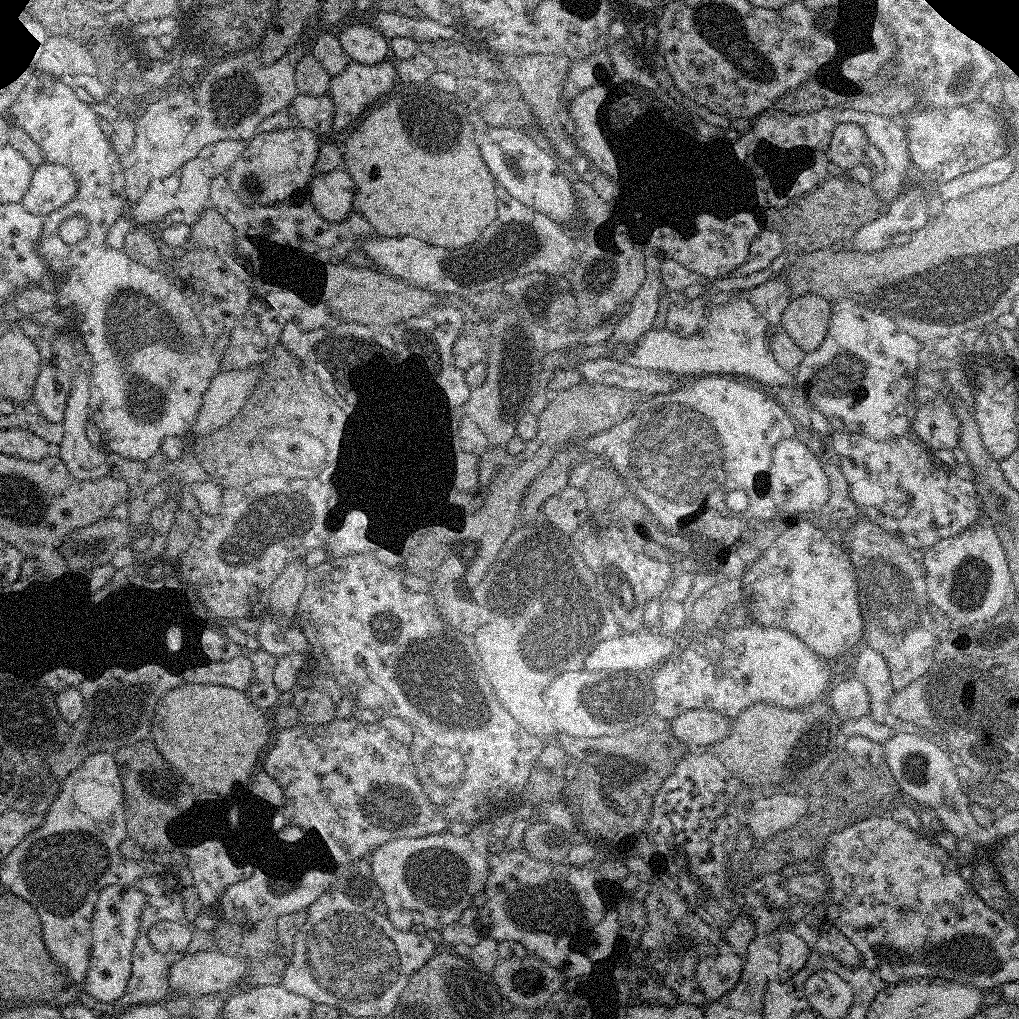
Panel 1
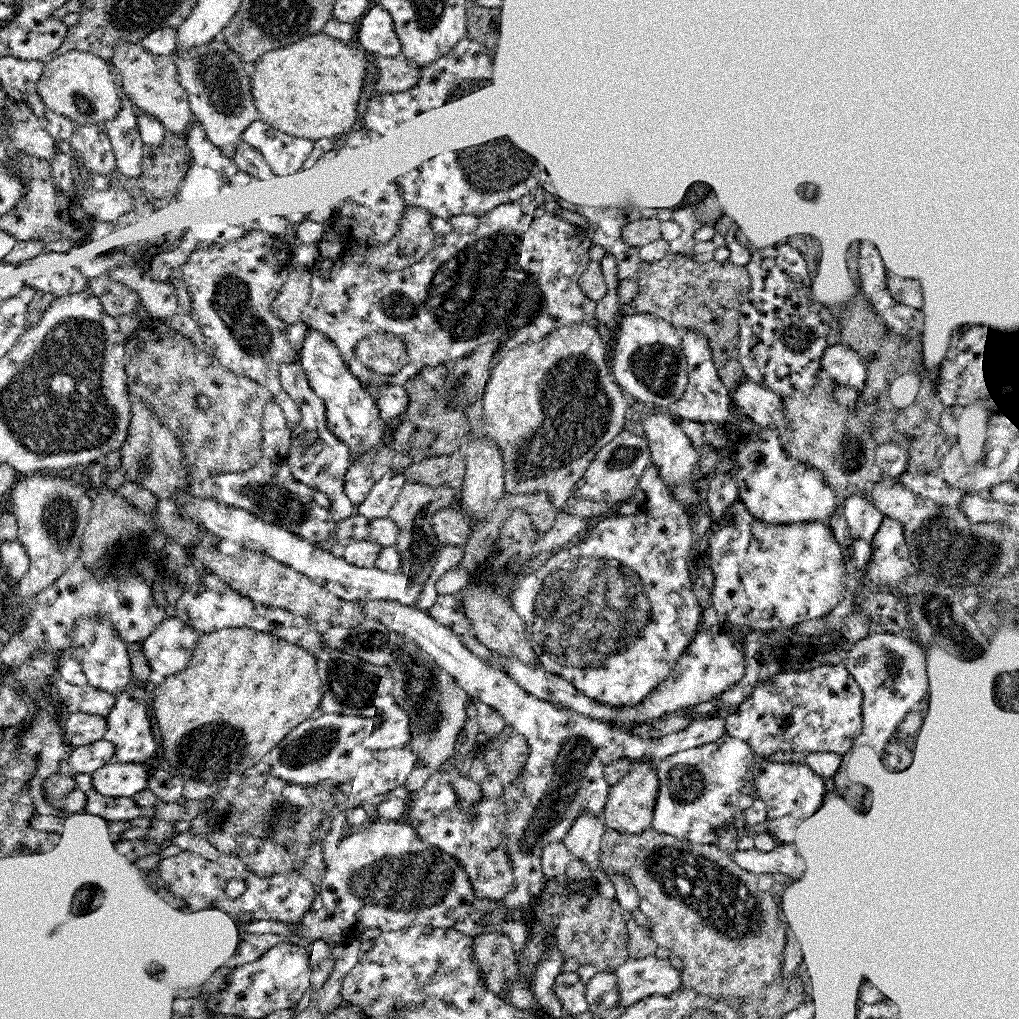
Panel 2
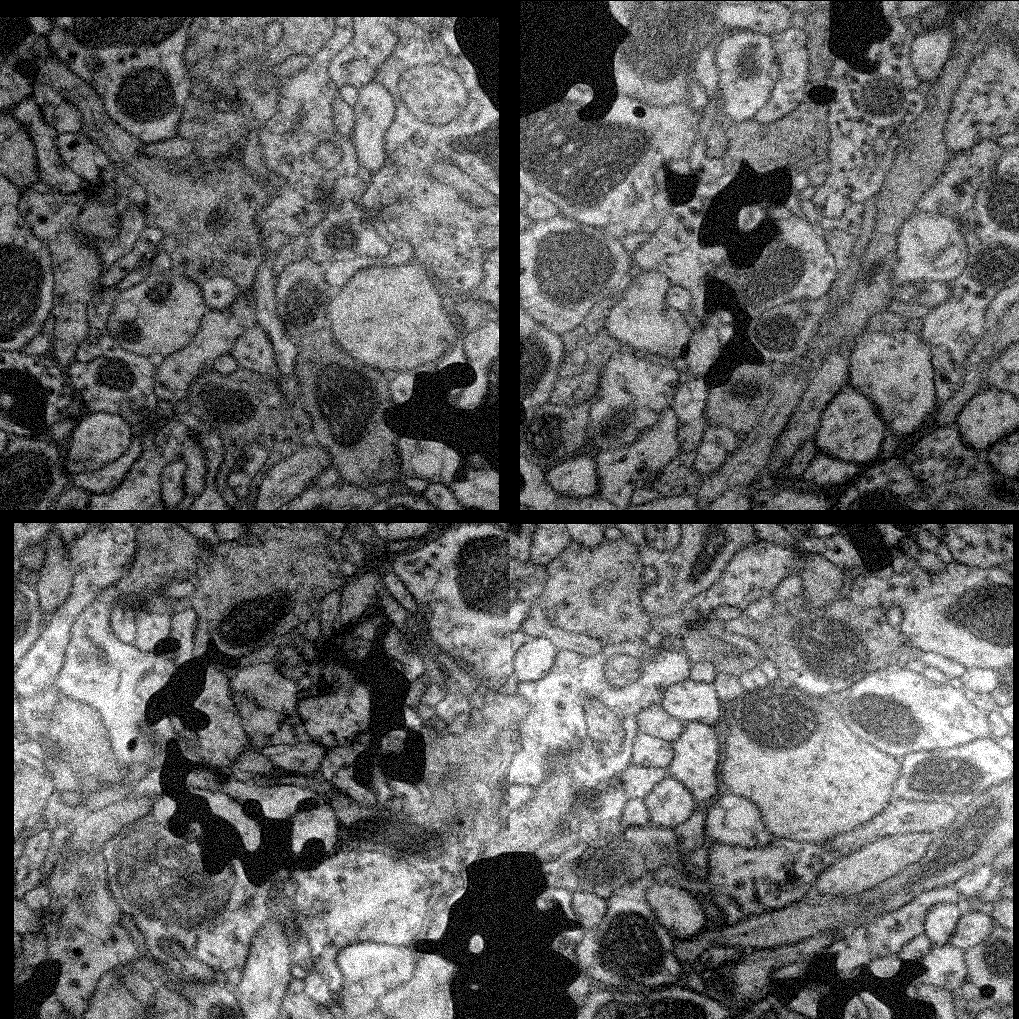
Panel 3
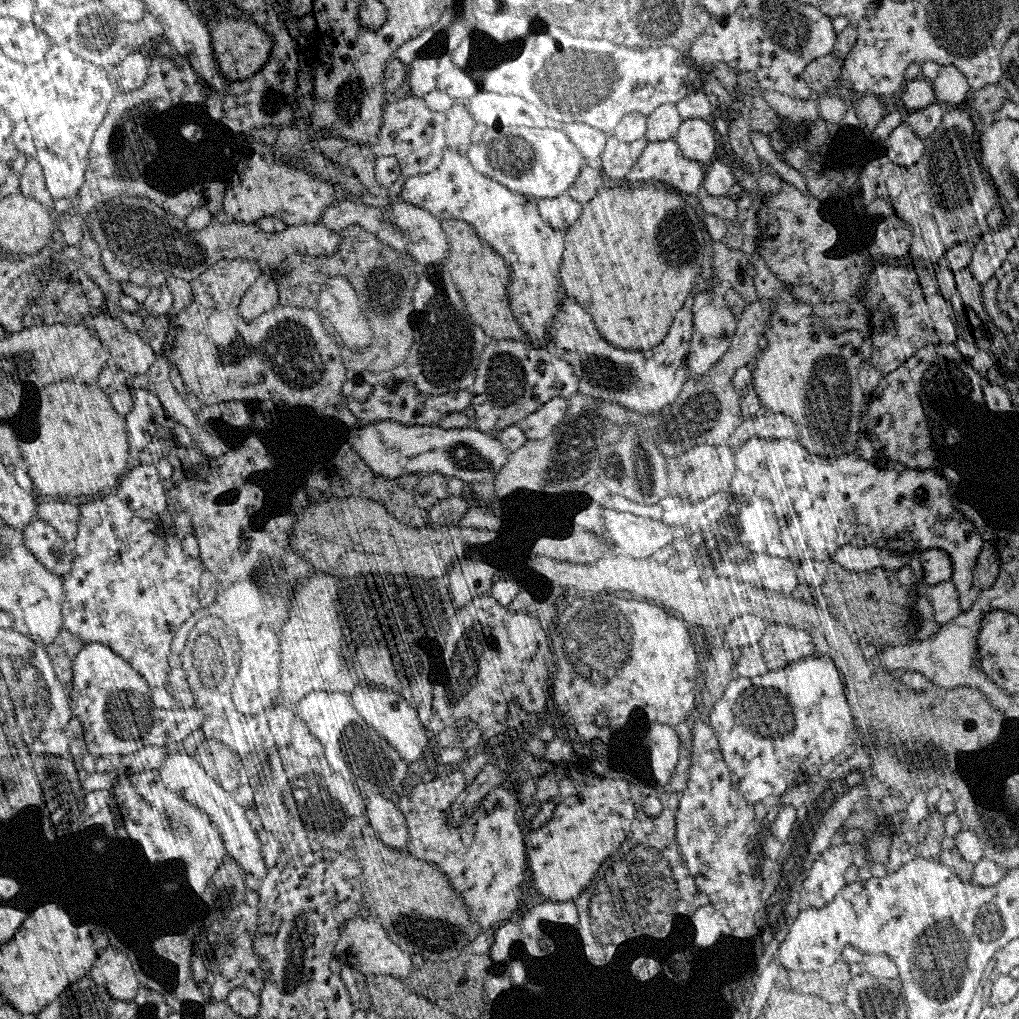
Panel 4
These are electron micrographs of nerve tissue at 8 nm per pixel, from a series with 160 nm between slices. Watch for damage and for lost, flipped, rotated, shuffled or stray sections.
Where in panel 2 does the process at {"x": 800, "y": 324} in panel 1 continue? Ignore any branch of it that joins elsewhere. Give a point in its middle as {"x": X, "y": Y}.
{"x": 628, "y": 807}

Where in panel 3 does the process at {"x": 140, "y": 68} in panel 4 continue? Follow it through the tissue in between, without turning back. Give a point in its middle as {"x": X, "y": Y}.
{"x": 51, "y": 169}

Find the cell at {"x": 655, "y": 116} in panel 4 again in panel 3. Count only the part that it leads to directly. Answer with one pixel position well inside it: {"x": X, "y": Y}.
{"x": 652, "y": 719}

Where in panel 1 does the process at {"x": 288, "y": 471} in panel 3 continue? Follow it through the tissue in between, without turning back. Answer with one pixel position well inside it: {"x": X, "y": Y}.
{"x": 6, "y": 830}

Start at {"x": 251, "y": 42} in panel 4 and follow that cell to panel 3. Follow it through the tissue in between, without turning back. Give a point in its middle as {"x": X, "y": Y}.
{"x": 6, "y": 143}

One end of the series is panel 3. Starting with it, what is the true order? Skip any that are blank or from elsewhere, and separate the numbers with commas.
3, 2, 1, 4

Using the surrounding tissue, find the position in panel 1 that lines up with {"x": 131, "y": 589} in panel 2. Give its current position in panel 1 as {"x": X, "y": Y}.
{"x": 283, "y": 219}

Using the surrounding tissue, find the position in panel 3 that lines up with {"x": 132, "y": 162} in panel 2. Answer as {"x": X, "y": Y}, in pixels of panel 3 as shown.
{"x": 201, "y": 253}

